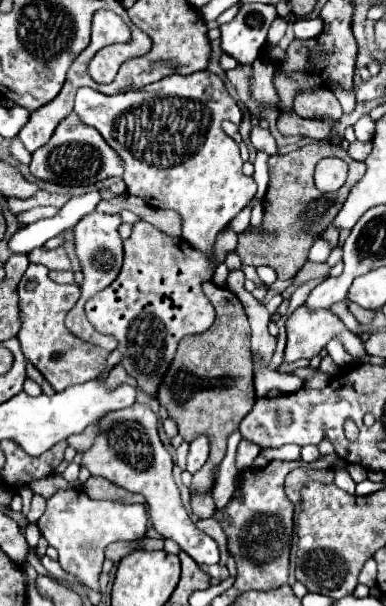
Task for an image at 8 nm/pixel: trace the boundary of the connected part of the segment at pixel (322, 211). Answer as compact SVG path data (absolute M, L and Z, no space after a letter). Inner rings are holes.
M315 142L307 144L297 152L285 154L285 156L271 156L267 160L269 164L269 190L263 200L265 216L259 230L247 228L239 234L237 254L243 264L249 266L271 266L277 272L279 280L291 280L307 262L309 248L313 242L327 230L327 226L333 222L337 212L341 210L351 186L355 186L357 180L363 176L363 162L349 160L347 151L331 142ZM327 157L345 158L349 164L349 176L343 188L339 192L319 192L313 184L313 170L320 159Z

